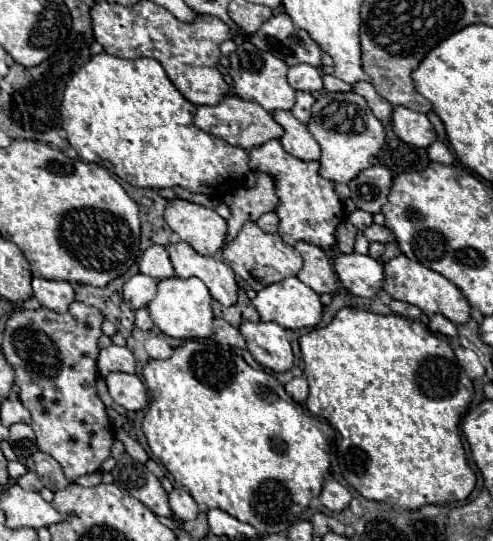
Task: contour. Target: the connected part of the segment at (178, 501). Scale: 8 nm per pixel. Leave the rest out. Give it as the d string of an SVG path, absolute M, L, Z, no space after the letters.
M175 486L173 492L169 494L169 504L171 504L171 510L173 510L173 516L179 518L179 520L195 520L195 516L199 514L199 506L197 502L193 500L193 496L181 488L181 486Z

